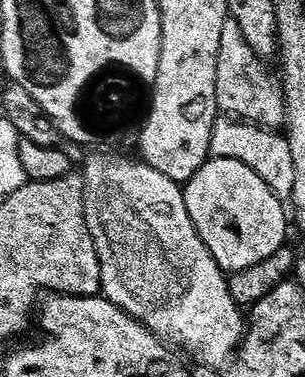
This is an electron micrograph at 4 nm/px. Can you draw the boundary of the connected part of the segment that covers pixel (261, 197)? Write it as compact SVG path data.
M213 157L187 182L184 191L187 211L203 243L207 243L211 255L226 274L255 267L255 263L263 263L263 259L275 255L286 244L286 206L251 167L235 159Z

